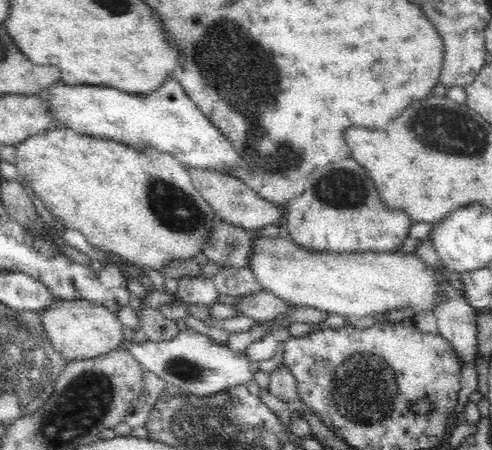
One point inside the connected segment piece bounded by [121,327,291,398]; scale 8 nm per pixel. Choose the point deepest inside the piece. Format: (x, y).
(191, 361)

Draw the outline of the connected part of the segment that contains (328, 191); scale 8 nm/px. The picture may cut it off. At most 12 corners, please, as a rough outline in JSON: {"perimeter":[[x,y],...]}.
{"perimeter":[[352,158],[284,210],[311,251],[396,251],[413,220]]}

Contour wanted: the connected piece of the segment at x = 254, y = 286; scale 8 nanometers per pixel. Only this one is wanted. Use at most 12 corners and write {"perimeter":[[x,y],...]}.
{"perimeter":[[222,266],[211,276],[219,294],[264,291],[246,267]]}

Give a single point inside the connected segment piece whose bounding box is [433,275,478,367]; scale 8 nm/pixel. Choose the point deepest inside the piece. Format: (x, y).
(456, 321)

